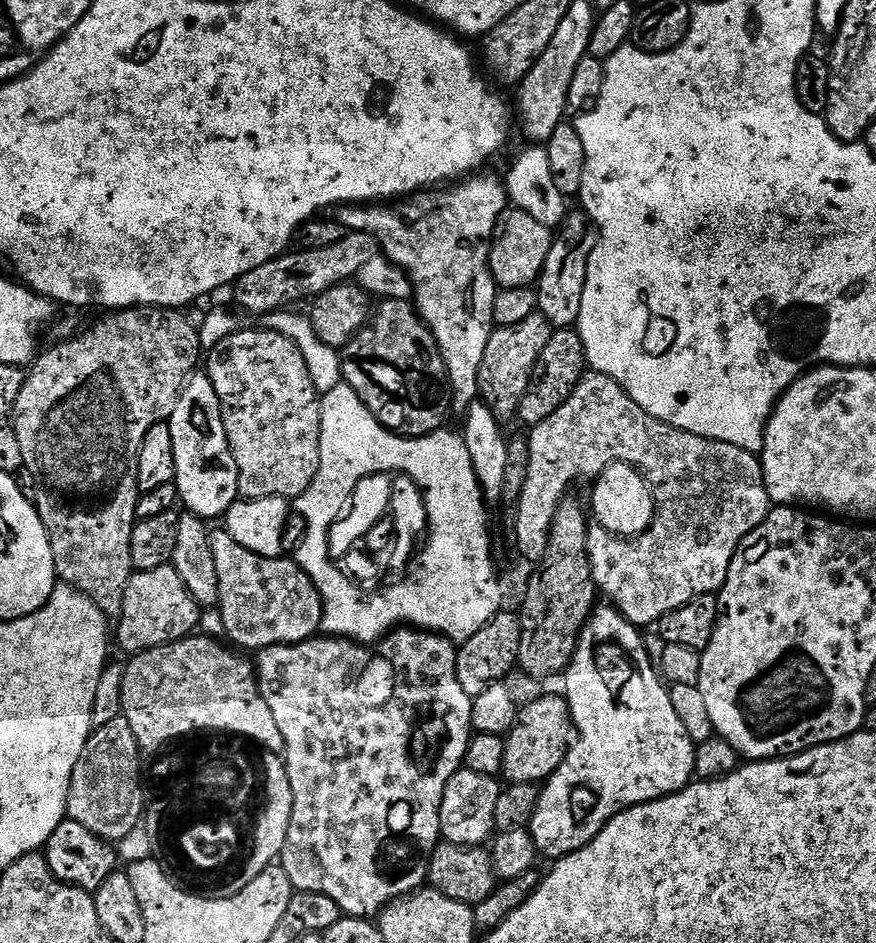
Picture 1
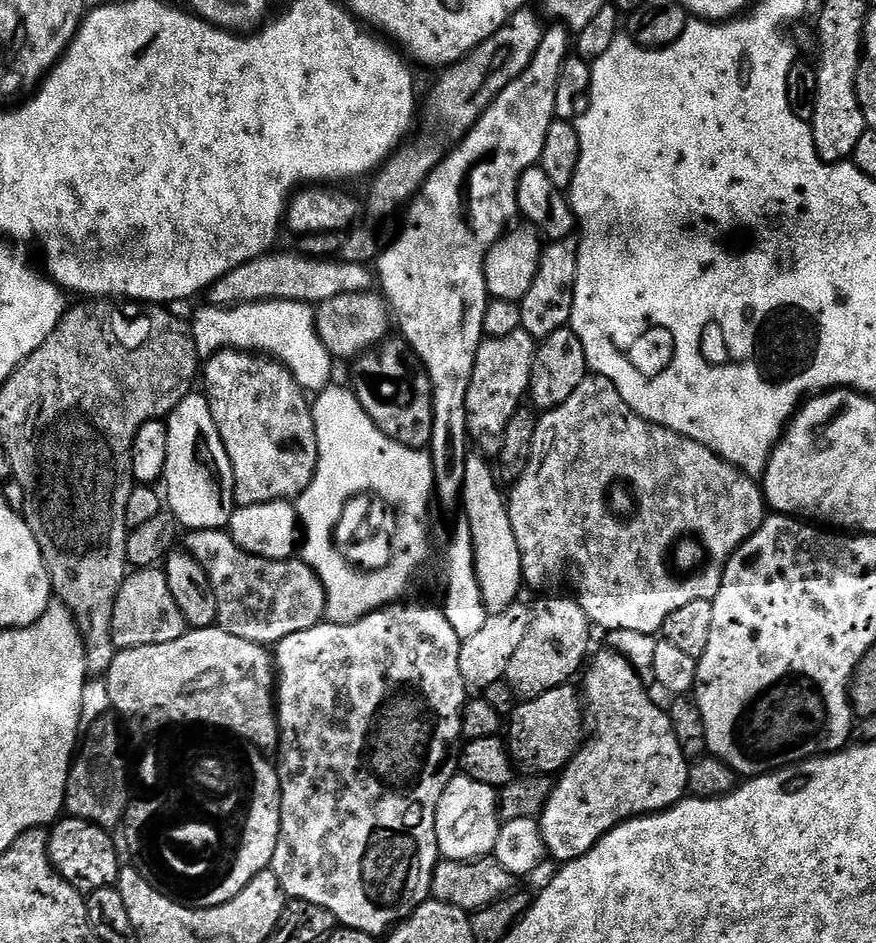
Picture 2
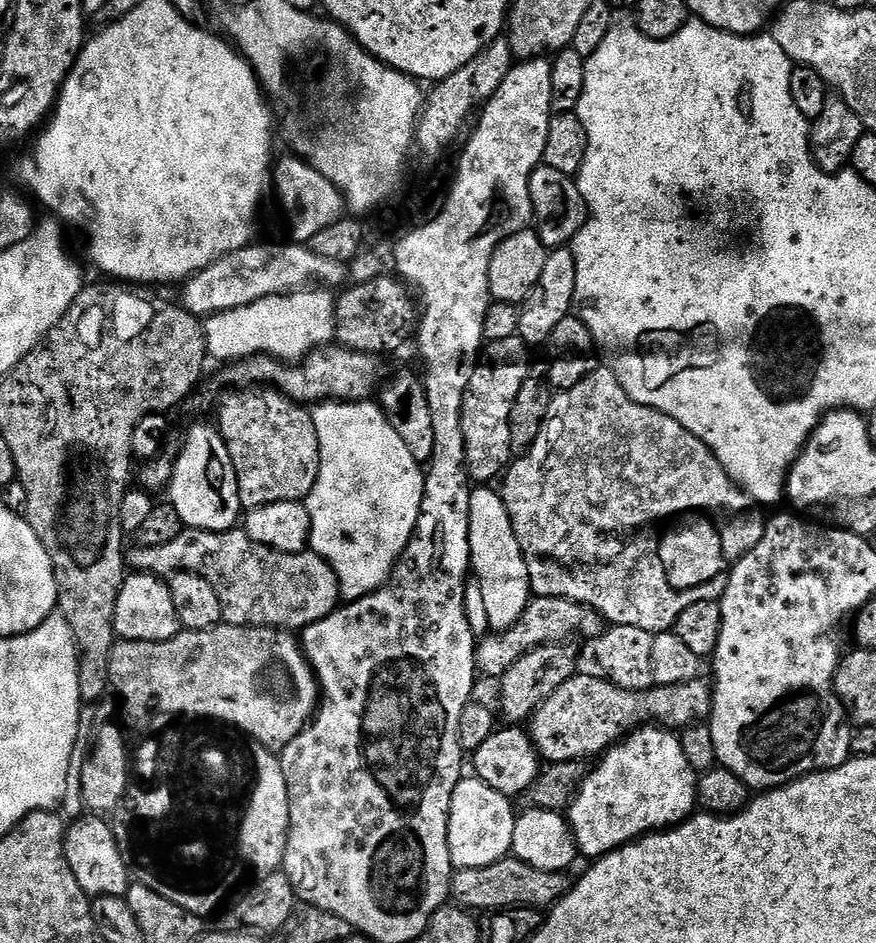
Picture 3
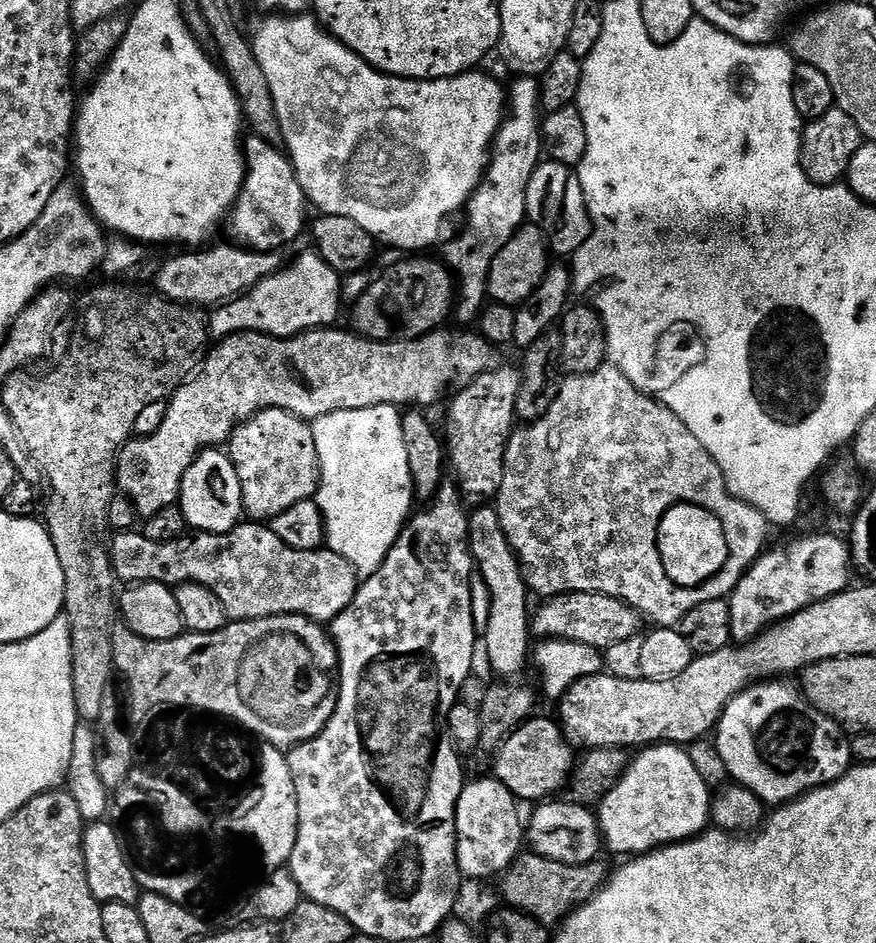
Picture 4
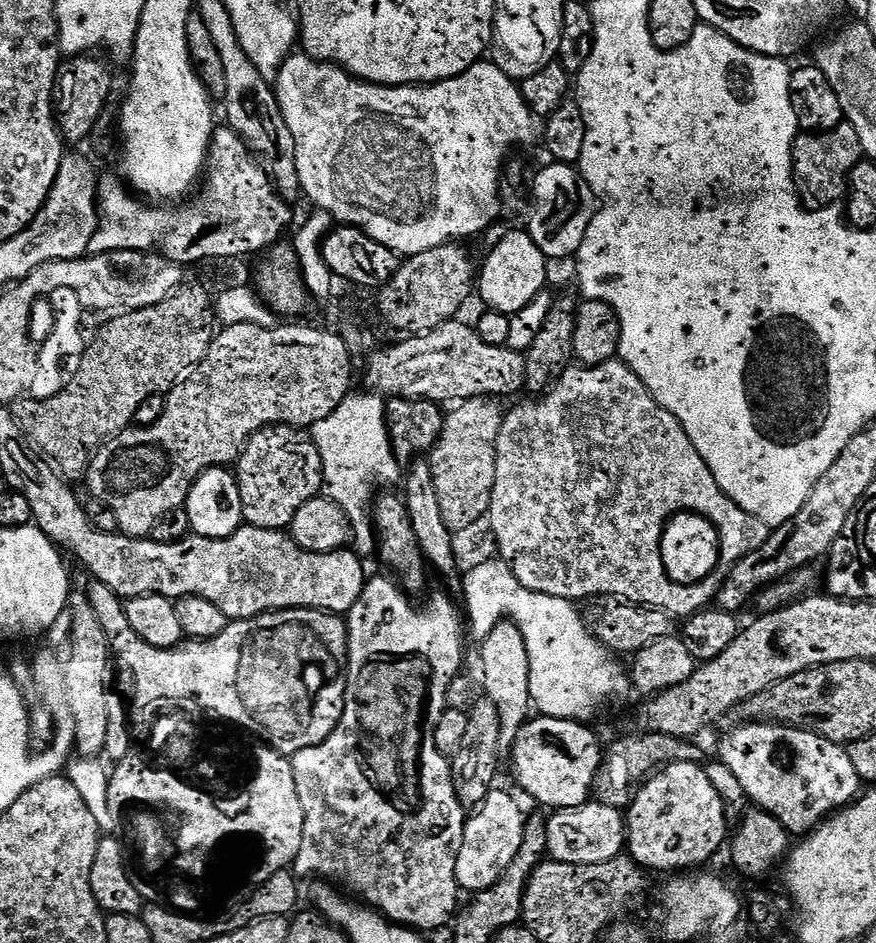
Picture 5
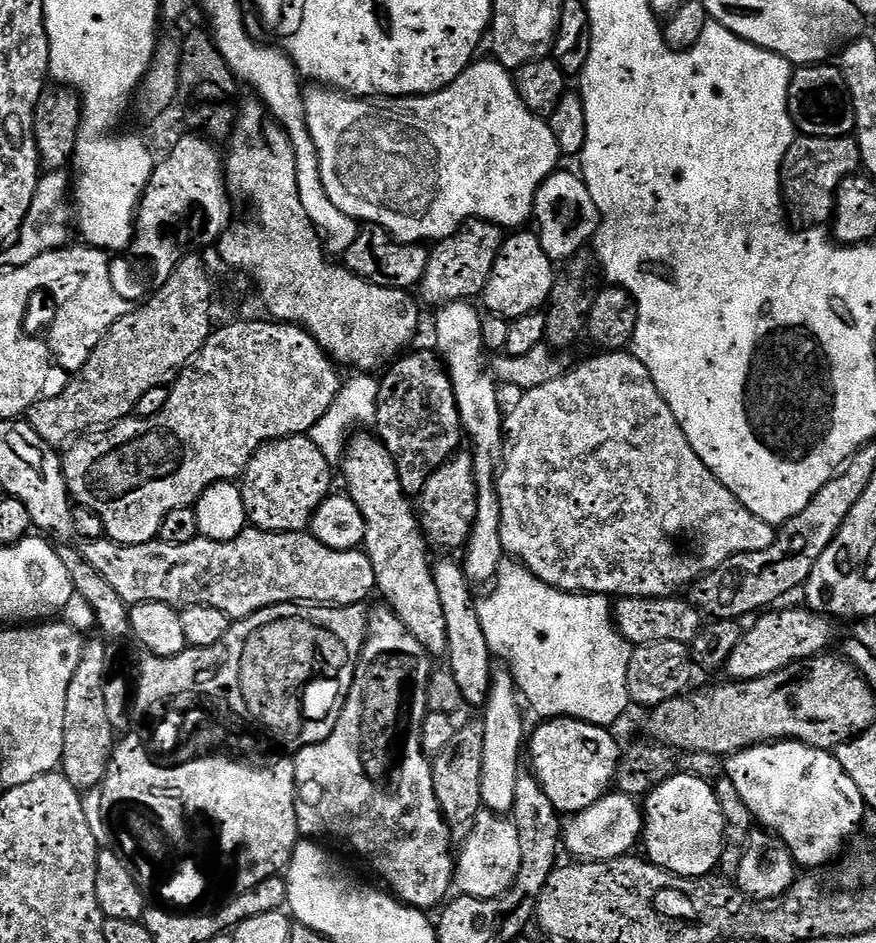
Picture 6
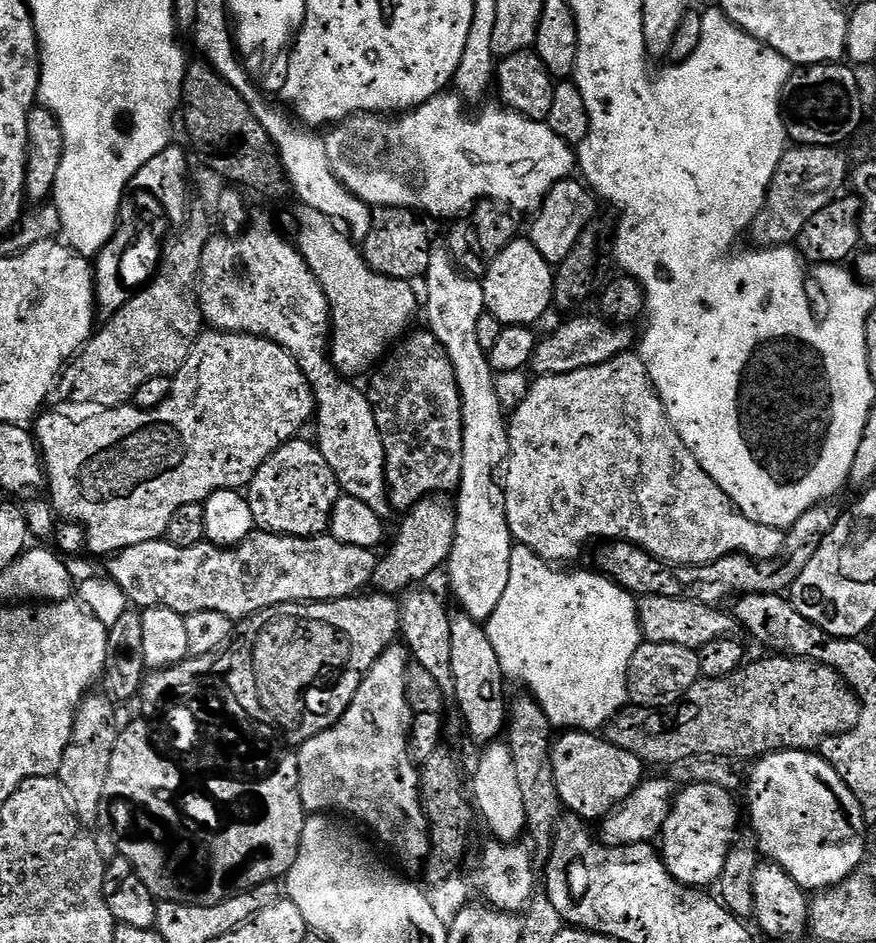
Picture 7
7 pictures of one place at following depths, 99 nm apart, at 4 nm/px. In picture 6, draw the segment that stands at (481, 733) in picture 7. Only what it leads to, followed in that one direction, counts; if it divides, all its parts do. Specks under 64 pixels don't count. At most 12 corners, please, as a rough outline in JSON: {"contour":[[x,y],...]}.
{"contour":[[456,558],[436,560],[447,667],[465,705],[487,705],[494,654],[474,585]]}

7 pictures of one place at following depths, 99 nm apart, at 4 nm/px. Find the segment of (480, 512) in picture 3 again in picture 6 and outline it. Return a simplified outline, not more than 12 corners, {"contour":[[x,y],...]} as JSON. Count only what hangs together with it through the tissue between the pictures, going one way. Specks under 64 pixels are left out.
{"contour":[[512,673],[483,709],[482,805],[511,813],[526,748]]}

